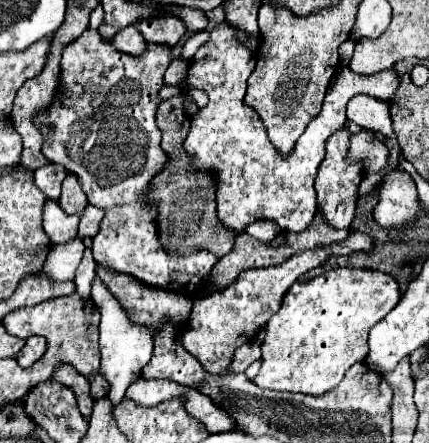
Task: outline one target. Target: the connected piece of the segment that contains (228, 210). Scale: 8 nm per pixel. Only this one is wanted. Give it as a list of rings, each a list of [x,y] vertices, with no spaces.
[[[218,23],[212,29],[210,39],[192,57],[186,77],[186,83],[206,91],[210,101],[192,117],[192,127],[184,149],[192,155],[196,169],[212,169],[216,173],[218,217],[226,227],[242,233],[246,225],[254,223],[256,219],[270,219],[286,231],[300,233],[314,219],[318,207],[314,179],[326,155],[326,139],[344,125],[346,103],[358,93],[368,93],[372,97],[390,101],[398,89],[398,77],[394,71],[382,71],[366,77],[350,69],[338,69],[328,87],[322,111],[310,121],[294,145],[294,151],[284,157],[278,155],[278,149],[270,143],[258,113],[244,103],[246,81],[254,71],[254,63],[254,53],[234,39],[234,29],[230,25]]]

